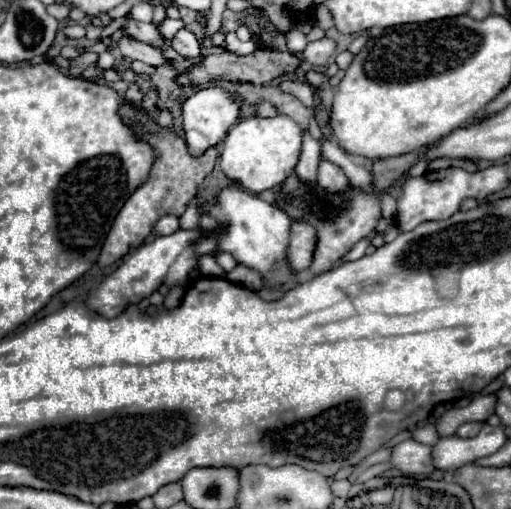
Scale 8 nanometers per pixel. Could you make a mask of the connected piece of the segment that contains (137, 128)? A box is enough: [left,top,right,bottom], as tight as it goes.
[98,101,216,267]

